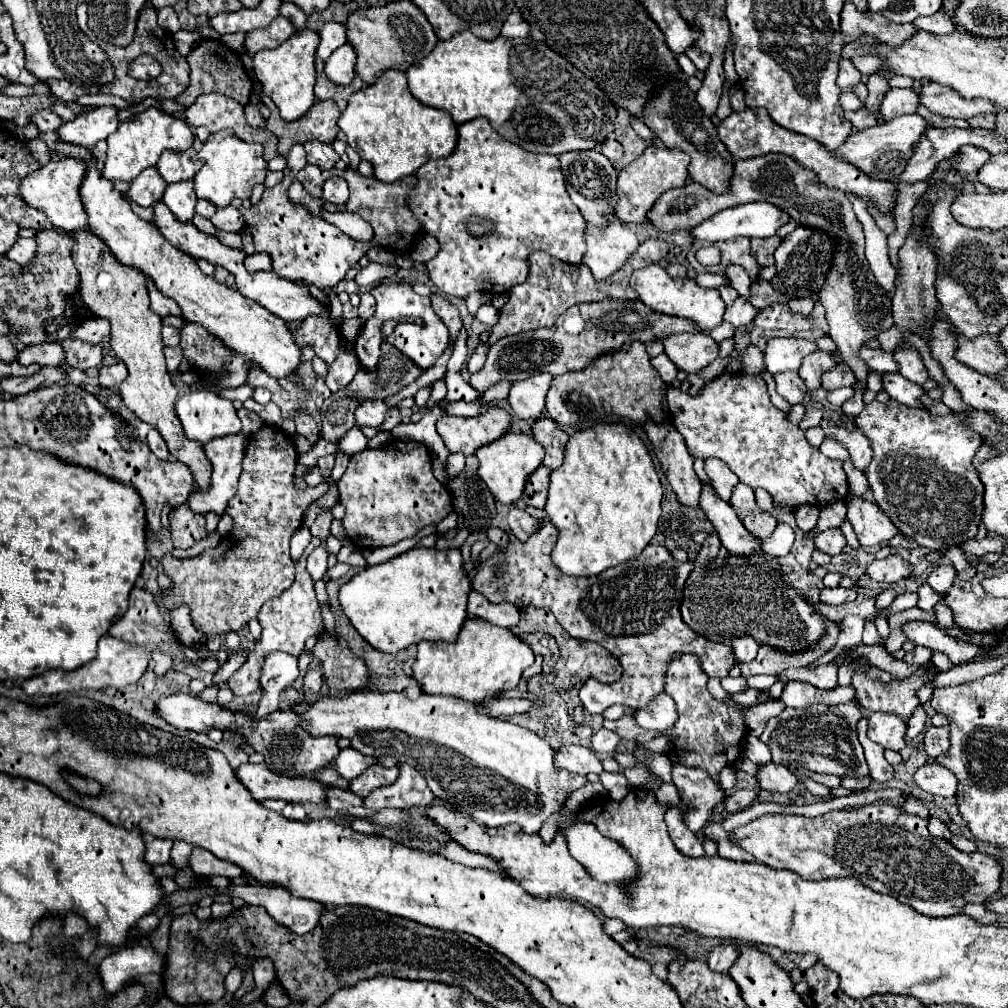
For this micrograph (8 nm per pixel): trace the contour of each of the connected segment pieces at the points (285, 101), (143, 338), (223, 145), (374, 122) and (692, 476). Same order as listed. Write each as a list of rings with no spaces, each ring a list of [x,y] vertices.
[[[303,30],[285,40],[279,48],[261,50],[253,56],[253,72],[261,82],[263,94],[267,94],[279,108],[279,116],[287,122],[301,118],[315,102],[315,50],[319,46],[319,34],[313,30]]]
[[[73,232],[69,234],[75,238],[75,244],[71,248],[71,258],[81,274],[81,298],[83,302],[89,306],[89,310],[99,316],[99,318],[109,318],[111,322],[111,350],[117,354],[119,360],[125,362],[127,370],[129,370],[129,376],[127,380],[123,380],[123,384],[119,386],[121,390],[121,396],[123,396],[123,402],[125,406],[137,414],[139,420],[155,426],[159,430],[159,434],[163,436],[163,440],[167,442],[167,448],[169,452],[179,460],[183,462],[191,474],[193,474],[193,480],[197,484],[199,490],[207,490],[211,488],[211,462],[207,460],[205,452],[203,452],[203,446],[187,440],[183,436],[183,428],[179,424],[179,418],[175,416],[175,402],[177,402],[177,390],[171,382],[171,376],[165,368],[165,358],[163,358],[163,342],[161,342],[161,318],[149,310],[149,296],[147,296],[147,278],[143,276],[143,272],[139,272],[137,268],[131,268],[131,266],[125,266],[125,264],[119,264],[119,260],[115,260],[113,252],[107,250],[107,246],[103,244],[103,240],[99,240],[99,236],[95,236],[93,232]]]
[[[221,130],[209,136],[203,148],[197,152],[199,160],[205,160],[203,168],[193,178],[193,190],[199,200],[209,200],[217,208],[229,206],[235,198],[247,200],[255,184],[263,184],[267,176],[267,162],[263,160],[261,144],[247,144],[229,130]]]
[[[387,70],[379,80],[349,96],[349,104],[339,118],[339,128],[347,144],[375,168],[375,178],[395,182],[411,176],[429,160],[447,158],[457,146],[457,124],[443,110],[421,104],[407,88],[405,72]]]
[[[647,420],[645,424],[645,432],[653,442],[653,452],[657,454],[661,470],[671,484],[679,504],[697,510],[701,496],[701,480],[693,470],[693,458],[689,456],[681,434],[671,422],[653,424],[651,420]]]

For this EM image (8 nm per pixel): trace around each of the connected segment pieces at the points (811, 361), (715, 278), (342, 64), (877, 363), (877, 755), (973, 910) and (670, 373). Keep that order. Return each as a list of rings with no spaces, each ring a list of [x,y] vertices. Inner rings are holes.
[[[813,352],[809,354],[801,368],[799,368],[799,376],[805,380],[805,386],[807,390],[817,390],[821,388],[821,374],[831,370],[835,366],[835,362],[831,360],[831,354],[829,352]]]
[[[705,272],[705,274],[697,274],[695,276],[695,282],[699,284],[699,286],[703,286],[703,288],[719,288],[721,284],[729,284],[729,280],[725,278],[725,276],[721,276],[721,274],[709,274],[709,272]]]
[[[347,42],[347,44],[343,44],[343,48],[337,48],[327,58],[325,74],[335,84],[351,84],[351,80],[355,76],[355,60],[357,60],[357,54],[355,54],[353,46]]]
[[[863,344],[859,348],[859,358],[867,364],[867,368],[871,368],[871,372],[897,372],[897,364],[891,352],[873,350],[867,348],[867,344]]]
[[[867,718],[859,720],[857,734],[859,734],[859,742],[861,742],[863,750],[865,750],[865,758],[867,758],[869,770],[871,770],[871,778],[877,780],[877,782],[891,780],[893,778],[893,766],[885,760],[883,748],[879,748],[879,744],[875,744],[875,742],[871,742],[867,738]]]
[[[967,904],[962,913],[971,916],[977,922],[982,924],[995,923],[998,915],[985,909],[983,904]]]
[[[665,354],[651,358],[651,364],[655,366],[655,370],[659,372],[659,376],[661,376],[663,382],[671,384],[671,382],[677,378],[677,366],[675,366],[675,364],[665,356]]]

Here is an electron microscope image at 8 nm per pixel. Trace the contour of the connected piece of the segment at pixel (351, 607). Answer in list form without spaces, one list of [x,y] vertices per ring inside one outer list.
[[[413,548],[393,560],[355,574],[341,586],[339,604],[365,642],[379,652],[397,654],[421,640],[455,642],[467,618],[469,590],[471,582],[463,572],[463,558],[457,548],[445,552]]]

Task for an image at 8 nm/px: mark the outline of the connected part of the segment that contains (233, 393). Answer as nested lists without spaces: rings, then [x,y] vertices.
[[[245,384],[245,386],[241,386],[241,388],[219,390],[218,394],[221,394],[223,398],[229,398],[229,400],[241,400],[241,402],[245,402],[247,398],[253,396],[253,388]]]

